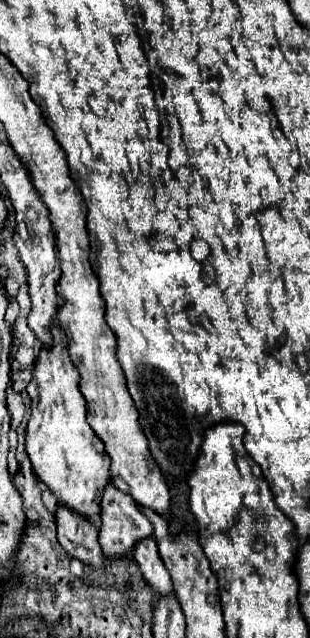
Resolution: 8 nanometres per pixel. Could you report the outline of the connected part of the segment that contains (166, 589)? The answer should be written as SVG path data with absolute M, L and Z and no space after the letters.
M145 537L143 541L137 541L133 549L133 557L147 579L147 583L157 591L157 595L169 595L173 593L171 575L167 573L167 567L163 565L163 559L157 551L157 541L153 537Z

